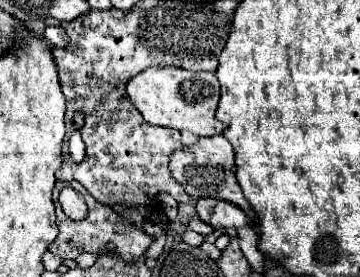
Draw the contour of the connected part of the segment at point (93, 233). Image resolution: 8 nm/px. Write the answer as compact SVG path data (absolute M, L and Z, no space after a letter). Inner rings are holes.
M57 181L55 183L55 189L53 189L53 201L55 201L55 207L57 207L57 225L59 225L59 237L49 245L49 251L61 255L63 259L75 259L79 253L101 253L105 251L105 245L107 243L113 243L117 247L117 255L121 255L123 259L129 259L129 261L135 261L137 257L141 257L153 243L153 237L149 233L145 233L141 227L133 225L131 221L125 221L125 217L117 215L113 209L109 209L107 205L101 205L99 201L95 201L93 197L89 197L89 193L77 183L77 181L69 181L65 183L69 187L73 187L75 191L79 191L85 201L87 201L87 217L83 221L73 221L69 219L61 205L59 205L59 191L63 189L63 181Z

